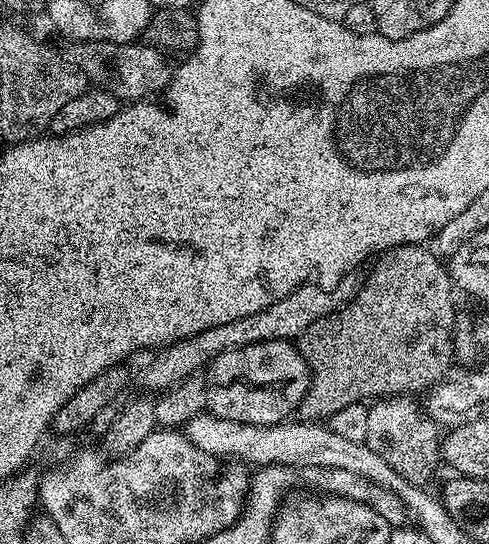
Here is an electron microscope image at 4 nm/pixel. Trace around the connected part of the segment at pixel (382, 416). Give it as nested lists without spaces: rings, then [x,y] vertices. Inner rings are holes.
[[[411,395],[376,400],[370,406],[366,443],[409,483],[426,486],[435,468],[441,465],[441,429],[427,415],[424,406],[415,401],[418,400]]]

